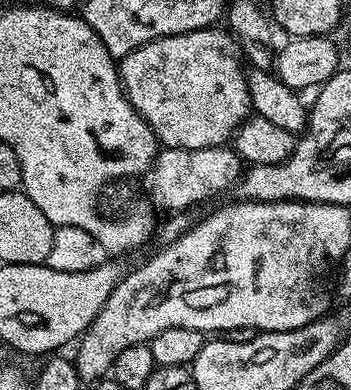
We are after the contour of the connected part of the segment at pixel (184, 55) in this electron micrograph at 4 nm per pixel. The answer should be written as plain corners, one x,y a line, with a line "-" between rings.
224,28
195,30
148,42
119,59
118,69
125,96
164,148
223,146
252,110
245,63
235,38

